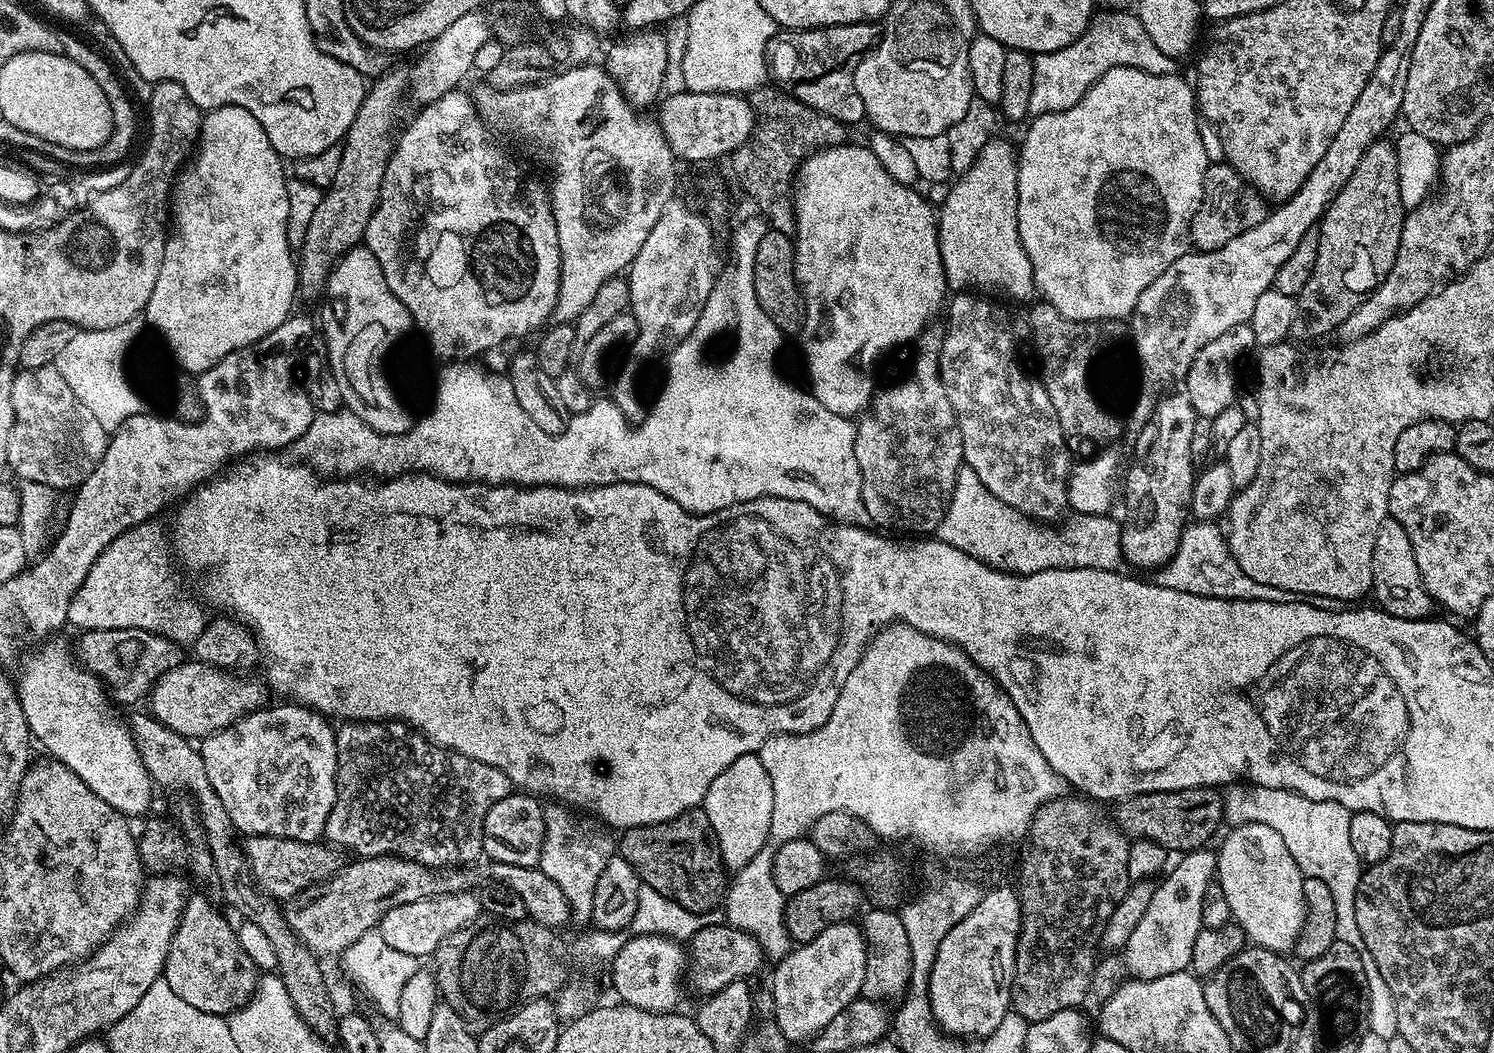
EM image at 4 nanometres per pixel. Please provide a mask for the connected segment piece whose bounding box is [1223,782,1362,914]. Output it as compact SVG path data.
M1237 782L1223 793L1224 818L1229 825L1265 824L1270 830L1282 834L1286 850L1294 854L1305 877L1320 878L1330 886L1334 896L1335 913L1338 904L1354 904L1359 886L1362 865L1358 854L1350 842L1350 818L1352 813L1346 806L1329 800L1311 800L1302 798L1296 792L1284 788L1258 786L1247 782Z

